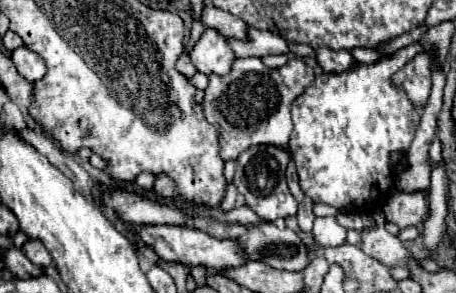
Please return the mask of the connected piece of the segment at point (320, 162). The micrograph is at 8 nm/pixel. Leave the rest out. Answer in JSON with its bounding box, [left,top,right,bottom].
[289,43,421,211]

